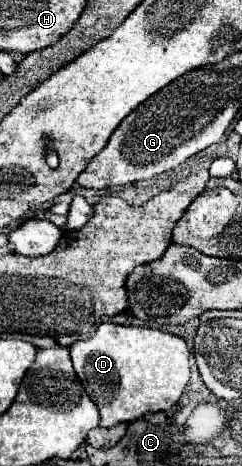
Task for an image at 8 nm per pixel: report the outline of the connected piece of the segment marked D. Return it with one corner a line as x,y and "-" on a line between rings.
101,323
91,339
73,343
69,351
77,377
101,413
101,427
169,411
179,401
191,375
187,343
155,327

